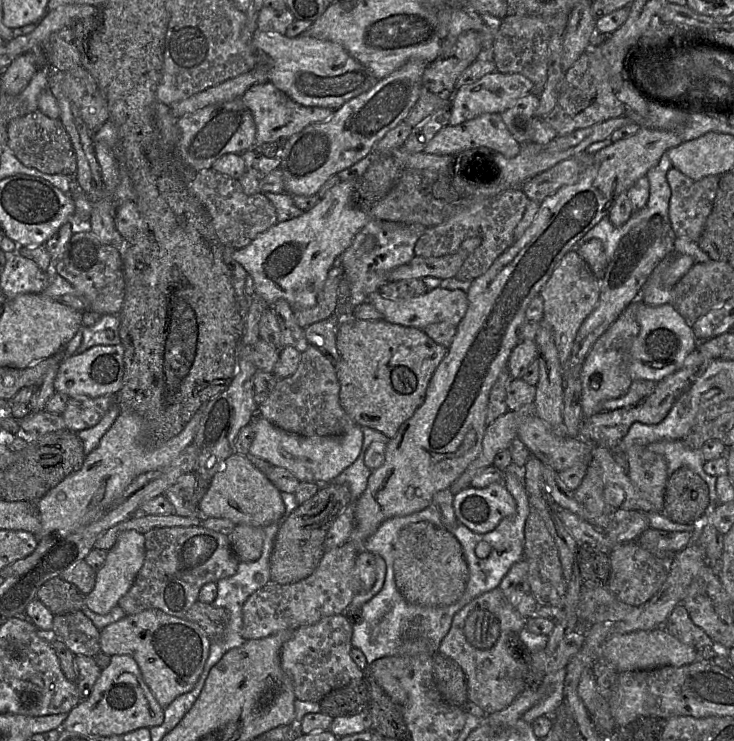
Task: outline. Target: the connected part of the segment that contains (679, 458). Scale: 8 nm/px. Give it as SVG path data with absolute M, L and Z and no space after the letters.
M682 439L662 440L647 445L649 451L662 455L667 462L668 476L680 467L688 467L697 473L707 484L711 507L717 501L716 478L703 470L704 459L700 450L689 448Z

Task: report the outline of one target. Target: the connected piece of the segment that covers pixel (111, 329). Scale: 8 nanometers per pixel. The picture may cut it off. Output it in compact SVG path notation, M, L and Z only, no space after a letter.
M112 314L101 315L99 321L92 326L82 326L82 341L75 354L80 354L95 345L120 344L119 324L119 316Z

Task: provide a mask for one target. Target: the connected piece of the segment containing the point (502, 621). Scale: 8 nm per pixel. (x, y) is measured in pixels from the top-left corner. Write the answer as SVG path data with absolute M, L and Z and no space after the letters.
M497 587L486 592L459 610L452 620L449 632L441 641L438 652L456 661L467 679L469 701L480 706L486 714L499 712L509 706L525 689L529 660L510 651L509 635L519 634L526 627L527 619L511 605Z

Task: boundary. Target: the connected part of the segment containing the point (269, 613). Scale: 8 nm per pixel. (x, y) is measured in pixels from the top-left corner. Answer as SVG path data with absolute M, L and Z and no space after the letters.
M349 541L325 551L316 569L308 577L280 585L268 583L254 592L242 608L241 635L245 641L262 639L281 630L295 630L321 619L342 614L354 598L351 576L359 552Z

